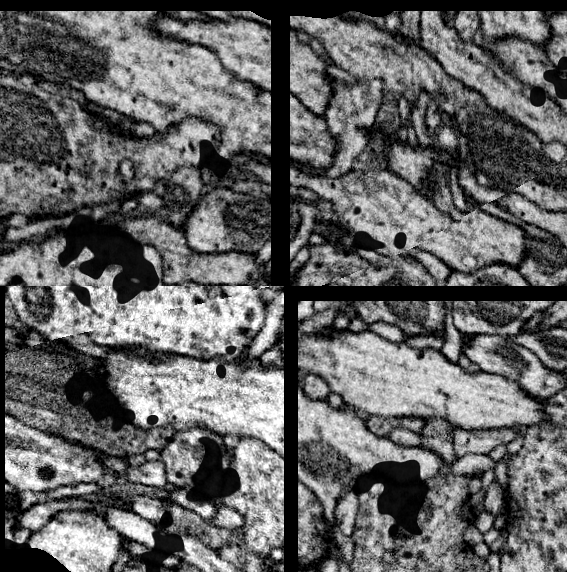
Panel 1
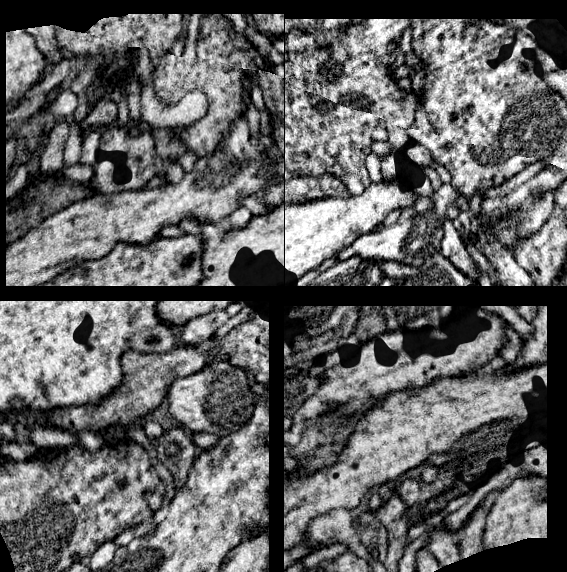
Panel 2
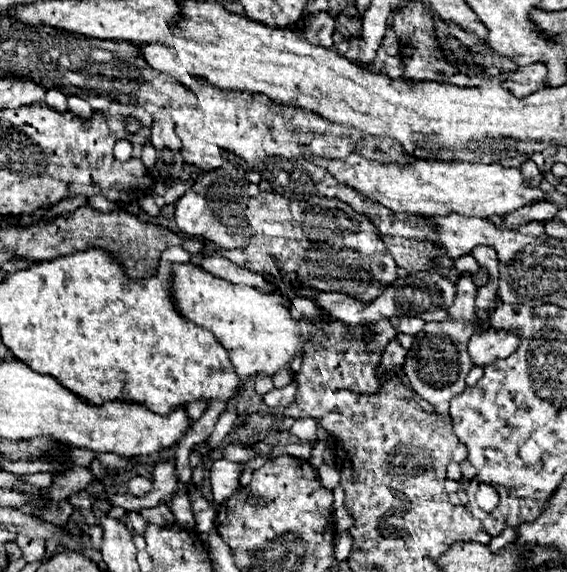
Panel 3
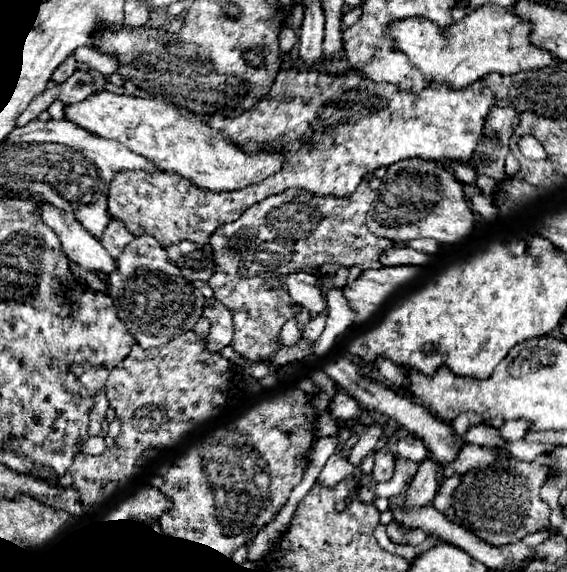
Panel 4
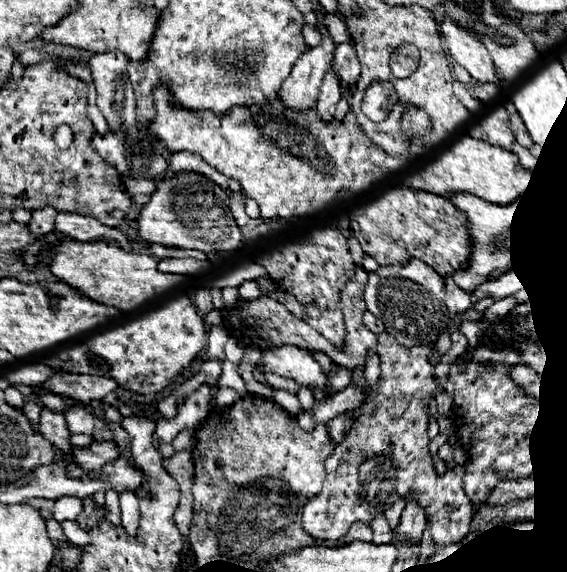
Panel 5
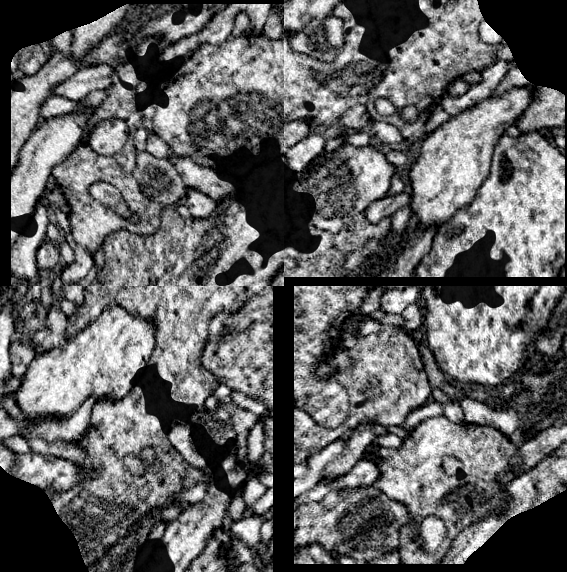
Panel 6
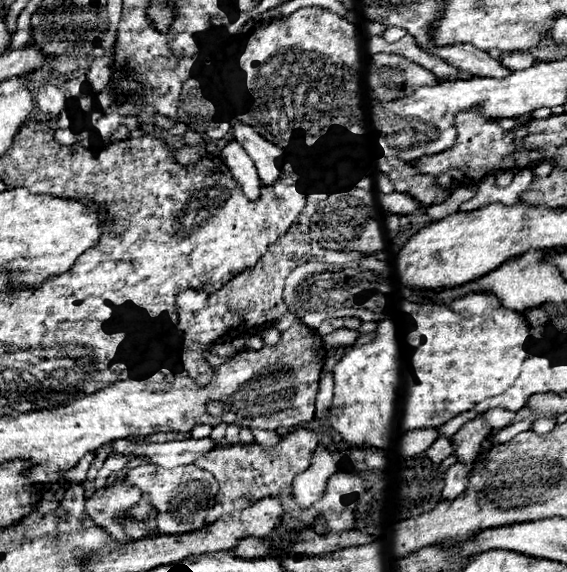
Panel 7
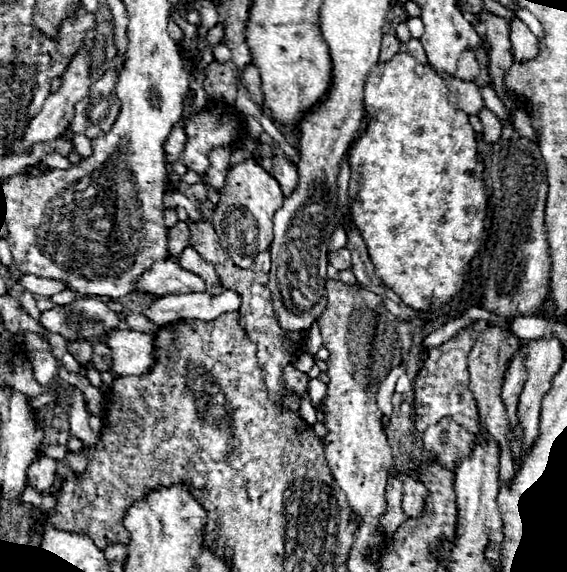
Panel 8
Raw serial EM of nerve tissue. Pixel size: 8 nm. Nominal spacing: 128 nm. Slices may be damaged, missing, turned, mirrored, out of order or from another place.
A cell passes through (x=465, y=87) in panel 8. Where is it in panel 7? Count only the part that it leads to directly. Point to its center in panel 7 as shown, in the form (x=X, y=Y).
(x=466, y=443)

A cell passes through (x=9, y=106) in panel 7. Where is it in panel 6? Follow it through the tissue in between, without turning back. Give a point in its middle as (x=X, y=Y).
(x=21, y=258)

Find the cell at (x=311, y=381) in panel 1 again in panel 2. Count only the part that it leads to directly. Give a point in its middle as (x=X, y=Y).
(x=239, y=218)

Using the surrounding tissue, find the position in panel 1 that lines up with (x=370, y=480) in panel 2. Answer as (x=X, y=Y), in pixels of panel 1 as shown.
(x=401, y=137)

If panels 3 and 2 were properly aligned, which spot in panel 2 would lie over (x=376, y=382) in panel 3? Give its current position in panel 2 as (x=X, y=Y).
(x=340, y=171)

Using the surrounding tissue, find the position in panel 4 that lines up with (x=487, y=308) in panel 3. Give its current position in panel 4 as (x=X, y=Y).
(x=111, y=230)

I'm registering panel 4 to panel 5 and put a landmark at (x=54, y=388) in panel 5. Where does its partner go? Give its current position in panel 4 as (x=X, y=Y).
(x=455, y=407)

